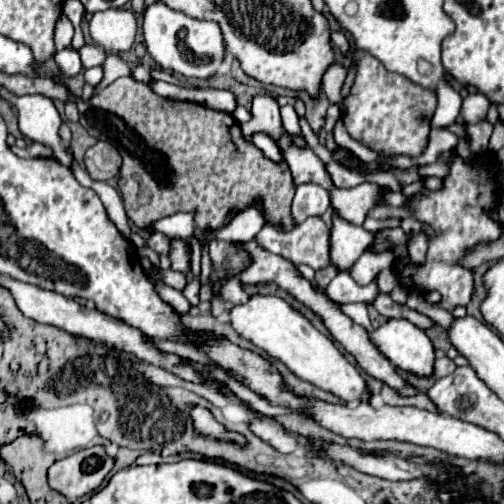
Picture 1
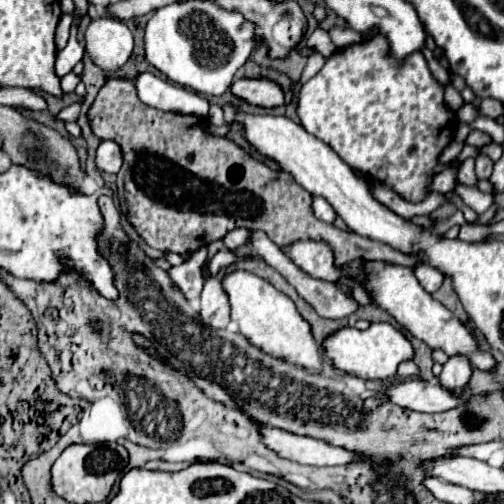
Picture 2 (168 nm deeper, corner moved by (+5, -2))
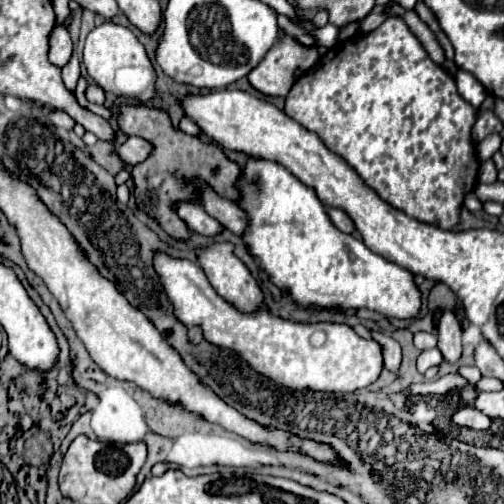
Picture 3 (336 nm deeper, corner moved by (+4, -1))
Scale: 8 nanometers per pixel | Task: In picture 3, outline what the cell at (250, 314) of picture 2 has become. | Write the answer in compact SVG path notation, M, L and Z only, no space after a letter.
M215 243L213 247L199 251L199 261L205 269L205 275L209 277L209 283L221 297L225 297L225 301L229 301L241 313L257 313L261 309L267 309L263 289L255 281L251 271L235 257L234 249L235 246L232 243Z

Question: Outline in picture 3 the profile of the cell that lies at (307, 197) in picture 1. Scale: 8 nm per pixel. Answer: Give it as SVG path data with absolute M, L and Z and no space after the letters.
M327 207L325 211L327 211L331 223L333 223L339 231L343 231L343 233L351 233L351 231L355 229L355 227L353 227L353 221L347 217L345 211L341 211L341 209L333 209L333 207Z

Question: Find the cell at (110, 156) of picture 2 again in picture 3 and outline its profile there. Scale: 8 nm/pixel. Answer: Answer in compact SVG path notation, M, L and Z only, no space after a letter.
M127 137L127 141L123 141L117 147L117 155L123 161L123 165L133 167L133 165L141 163L149 155L149 149L151 149L151 145L145 139L141 139L141 137Z

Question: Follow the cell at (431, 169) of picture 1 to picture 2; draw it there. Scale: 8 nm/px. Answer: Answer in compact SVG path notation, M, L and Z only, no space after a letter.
M458 184L454 192L456 192L456 194L464 200L464 204L470 206L476 214L486 212L486 210L492 206L492 194L484 194L484 192L480 192L478 188L468 188L468 186Z

